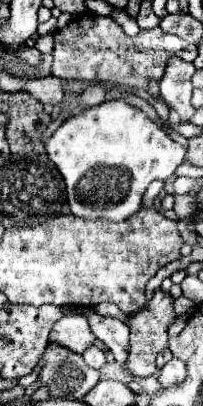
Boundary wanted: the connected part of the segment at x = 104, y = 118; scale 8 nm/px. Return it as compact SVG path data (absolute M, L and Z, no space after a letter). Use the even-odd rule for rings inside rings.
M104 101L78 115L72 115L62 127L52 133L50 139L46 139L44 147L48 159L64 177L70 211L78 217L106 217L112 221L122 221L134 215L142 205L142 195L148 189L150 181L166 181L170 175L174 175L186 153L186 149L180 143L172 141L150 117L146 117L138 107L126 101Z

